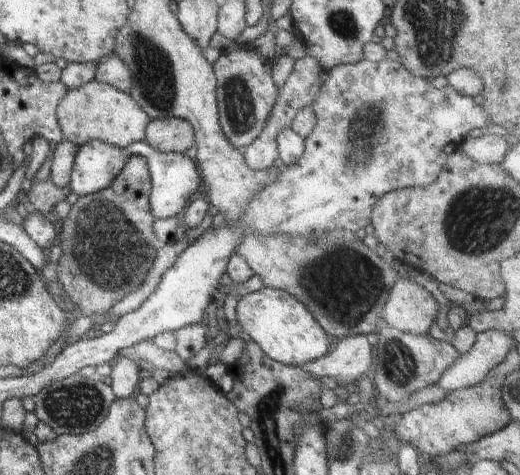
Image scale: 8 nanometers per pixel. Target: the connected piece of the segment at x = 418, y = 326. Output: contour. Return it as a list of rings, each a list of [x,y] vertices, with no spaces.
[[[403,277],[390,289],[382,324],[410,334],[427,334],[438,311],[437,300],[427,289]]]

